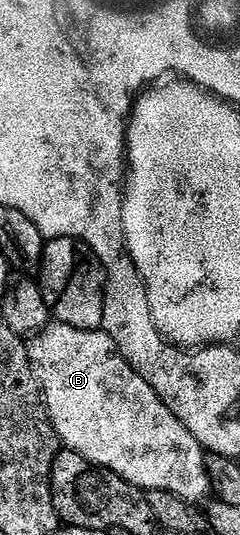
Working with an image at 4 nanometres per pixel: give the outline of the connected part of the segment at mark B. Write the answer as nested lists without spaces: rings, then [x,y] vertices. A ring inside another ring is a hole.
[[[51,321],[38,335],[28,340],[27,346],[29,360],[43,392],[45,407],[49,410],[49,420],[53,422],[57,436],[68,450],[79,453],[99,467],[114,471],[144,492],[166,490],[196,505],[201,503],[200,499],[210,498],[205,448],[195,441],[183,421],[179,421],[179,417],[167,409],[155,389],[151,389],[151,385],[147,385],[147,381],[123,358],[115,341],[111,341],[104,329],[84,331]]]

